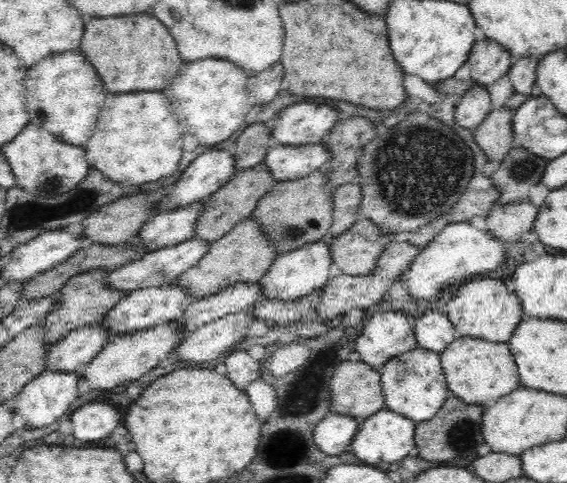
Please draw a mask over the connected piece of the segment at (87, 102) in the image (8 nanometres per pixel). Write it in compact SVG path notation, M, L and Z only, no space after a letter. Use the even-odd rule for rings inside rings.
M77 50L43 58L35 66L31 66L27 74L25 98L27 110L31 112L31 122L55 134L61 142L83 146L91 138L95 122L99 120L105 90L95 68Z

